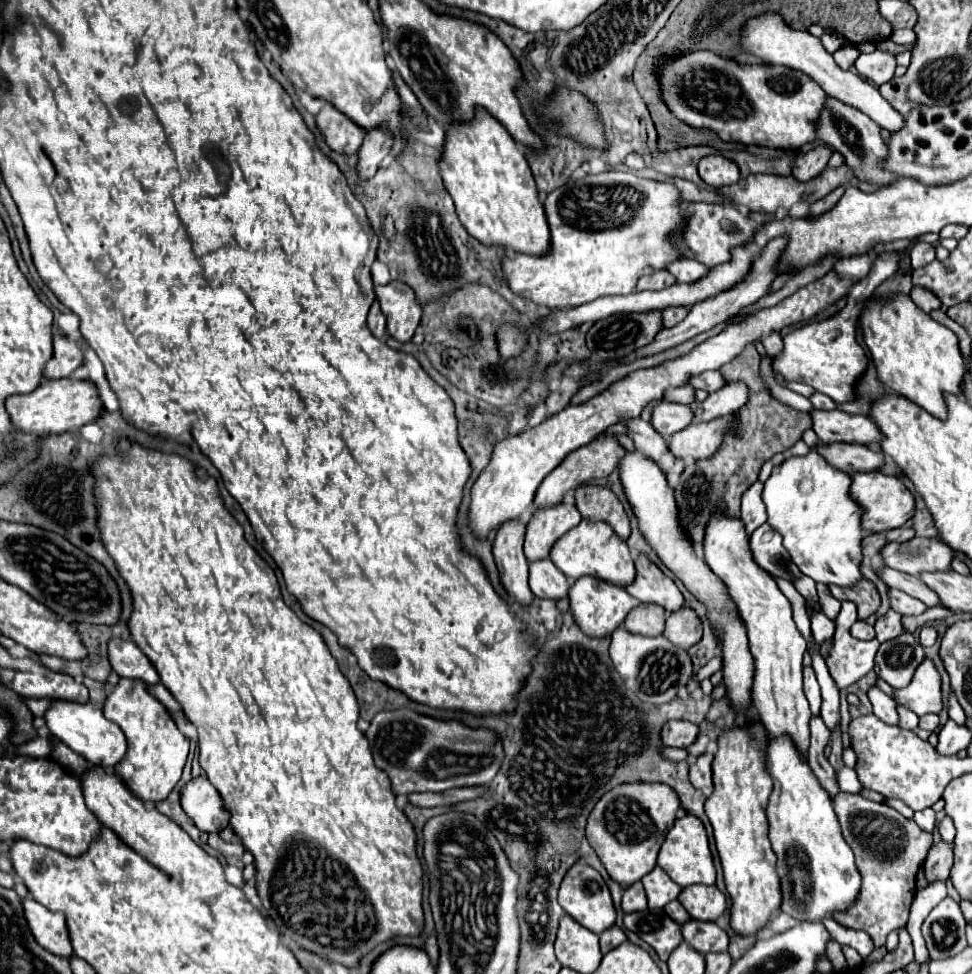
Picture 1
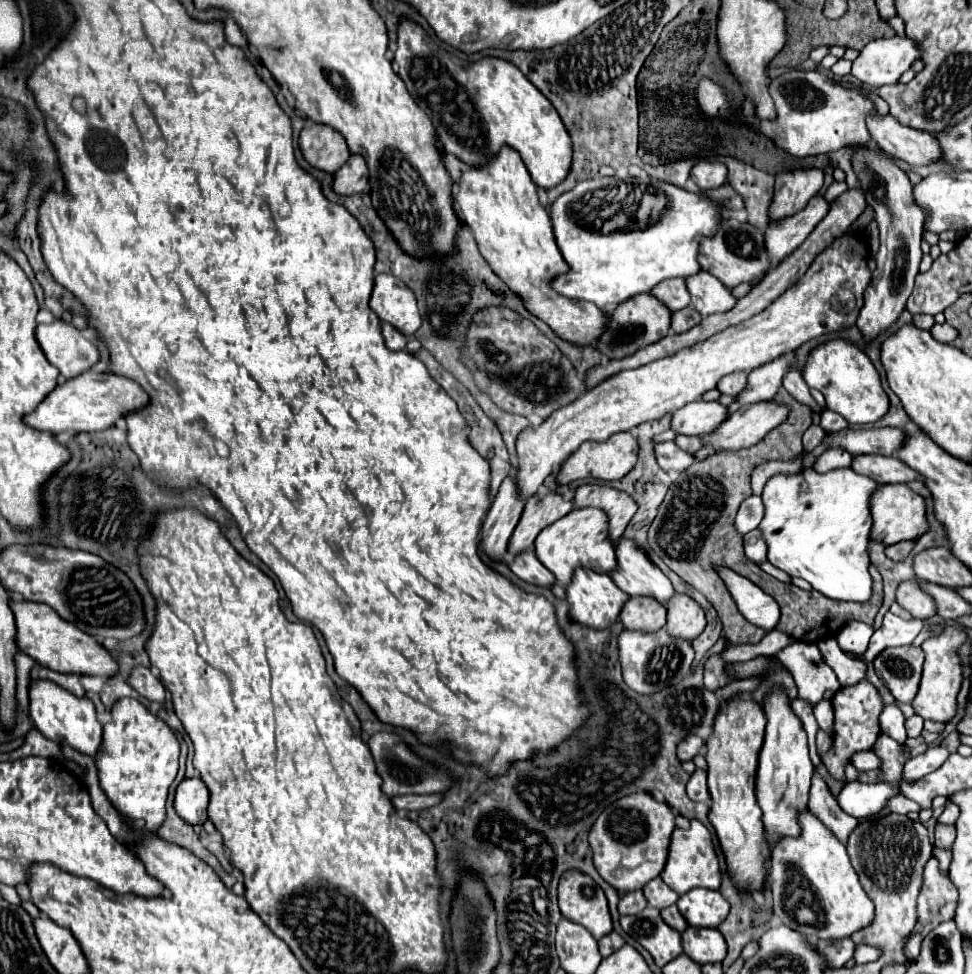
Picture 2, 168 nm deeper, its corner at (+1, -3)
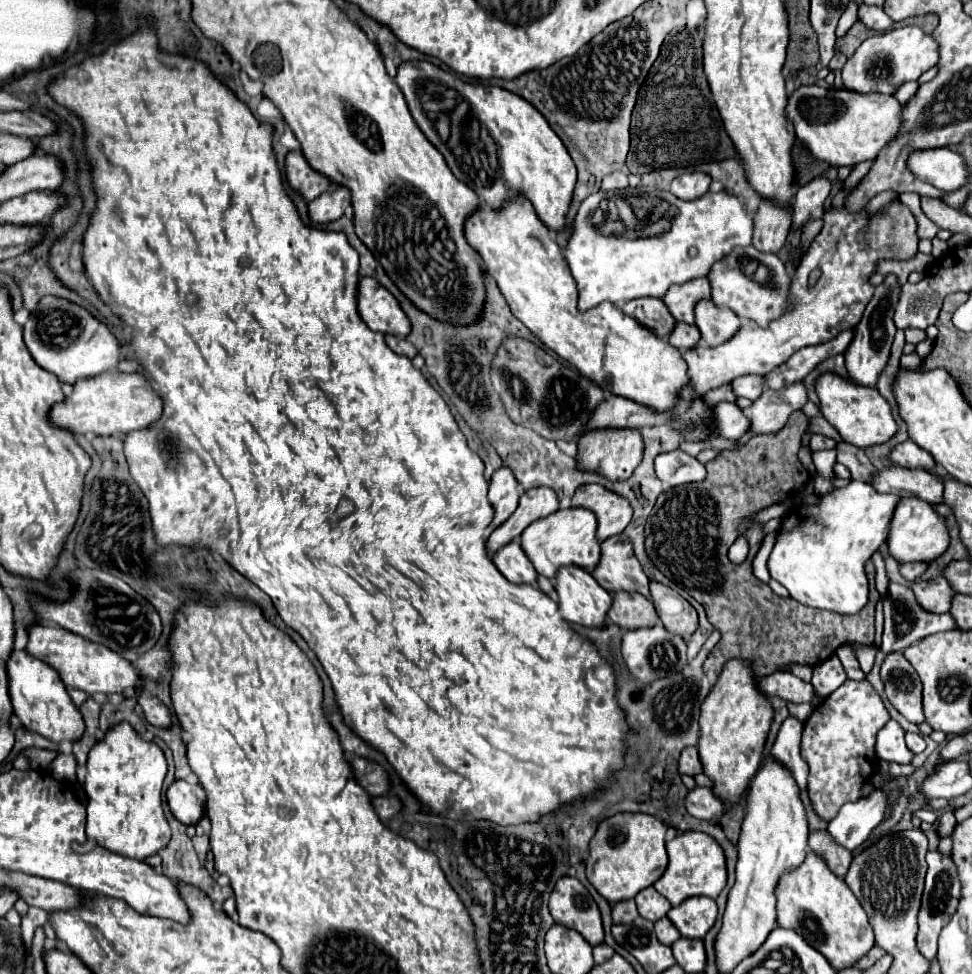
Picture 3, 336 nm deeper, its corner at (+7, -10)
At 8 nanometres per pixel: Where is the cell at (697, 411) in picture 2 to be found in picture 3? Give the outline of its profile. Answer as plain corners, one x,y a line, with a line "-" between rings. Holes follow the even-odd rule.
722,401
714,407
714,417
716,417
716,433
724,439
740,439
748,429
750,421
744,417
742,409
736,403

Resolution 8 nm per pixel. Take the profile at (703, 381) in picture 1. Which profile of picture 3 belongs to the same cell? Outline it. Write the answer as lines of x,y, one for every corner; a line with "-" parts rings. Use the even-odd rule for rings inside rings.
742,375
732,381
734,393
738,397
748,397
748,399
758,399
762,391
766,389
766,375

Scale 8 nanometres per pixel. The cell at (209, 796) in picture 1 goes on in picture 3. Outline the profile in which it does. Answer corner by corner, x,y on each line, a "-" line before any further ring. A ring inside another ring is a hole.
176,779
166,791
166,799
172,815
184,825
196,825
204,815
206,793
200,785
192,785
184,779

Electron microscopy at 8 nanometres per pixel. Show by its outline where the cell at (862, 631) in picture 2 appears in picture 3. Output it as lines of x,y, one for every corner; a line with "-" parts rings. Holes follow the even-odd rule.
856,645
856,647
858,647
858,661
860,661
860,669
862,669
864,673
868,673
868,671
872,669
876,649
866,649
866,645

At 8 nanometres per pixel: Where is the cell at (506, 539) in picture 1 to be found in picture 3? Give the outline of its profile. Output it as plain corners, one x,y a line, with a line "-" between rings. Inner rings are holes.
500,467
492,475
488,499
490,499
490,503
492,503
494,511
496,511
494,521
490,523
490,529
494,529
512,515
512,511
516,509
516,503
520,499
516,477
512,477
512,471
508,467

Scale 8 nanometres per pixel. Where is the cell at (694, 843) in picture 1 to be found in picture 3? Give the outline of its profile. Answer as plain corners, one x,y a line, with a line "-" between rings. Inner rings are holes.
686,831
674,837
666,843
670,865
664,871
664,875
654,883
654,889
664,895
672,907
680,905
684,899
694,895
706,895
706,897
718,897
718,893
726,885
726,857
722,847
706,833
700,831

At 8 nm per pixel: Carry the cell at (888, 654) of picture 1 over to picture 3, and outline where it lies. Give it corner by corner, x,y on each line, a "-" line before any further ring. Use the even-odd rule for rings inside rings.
900,651
890,653
882,663
880,677
886,687
888,701
914,725
926,721
922,711
922,683
914,667

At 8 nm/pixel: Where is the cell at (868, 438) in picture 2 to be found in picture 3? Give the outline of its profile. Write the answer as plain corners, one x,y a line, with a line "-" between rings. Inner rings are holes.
908,439
902,445
896,445
896,449
890,453
890,459
906,469
926,469
926,471
936,469
936,461
932,459
932,455
928,455
928,451
918,447
912,439

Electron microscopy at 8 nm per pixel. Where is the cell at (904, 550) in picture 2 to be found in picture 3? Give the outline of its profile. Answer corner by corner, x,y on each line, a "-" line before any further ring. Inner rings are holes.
902,563
902,565
900,565
902,577
908,579
910,583
916,583
916,581
922,577
922,573
924,573
926,569
928,569
926,563

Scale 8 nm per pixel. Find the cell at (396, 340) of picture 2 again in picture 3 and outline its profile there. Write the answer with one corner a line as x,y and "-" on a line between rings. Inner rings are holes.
388,335
388,337
386,337
386,343
390,345
390,349
392,349
394,353
404,355
404,357
408,357
408,359
414,359
414,357
418,355
416,347
414,347
410,341
406,341
406,339
398,339
398,337
394,337
394,335

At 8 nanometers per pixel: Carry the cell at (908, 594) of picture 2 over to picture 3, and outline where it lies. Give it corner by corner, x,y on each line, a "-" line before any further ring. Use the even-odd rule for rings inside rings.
936,577
930,581
918,581
912,585
918,603
930,613
948,613
956,591
948,585
948,579

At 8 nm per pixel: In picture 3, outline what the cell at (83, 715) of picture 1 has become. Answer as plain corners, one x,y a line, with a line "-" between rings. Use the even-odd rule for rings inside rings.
12,649
10,659
6,661
6,675
8,675
8,695
12,701
14,715
22,721
22,725
38,733
54,743
62,741
78,741
84,733
84,721
78,707
72,703
70,695
64,689
64,683
50,665
44,661
28,655
24,649

